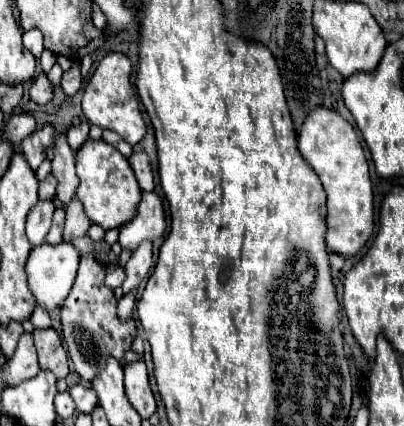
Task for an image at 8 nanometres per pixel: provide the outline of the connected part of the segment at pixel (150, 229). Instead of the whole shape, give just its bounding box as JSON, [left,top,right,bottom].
[120,191,166,249]

